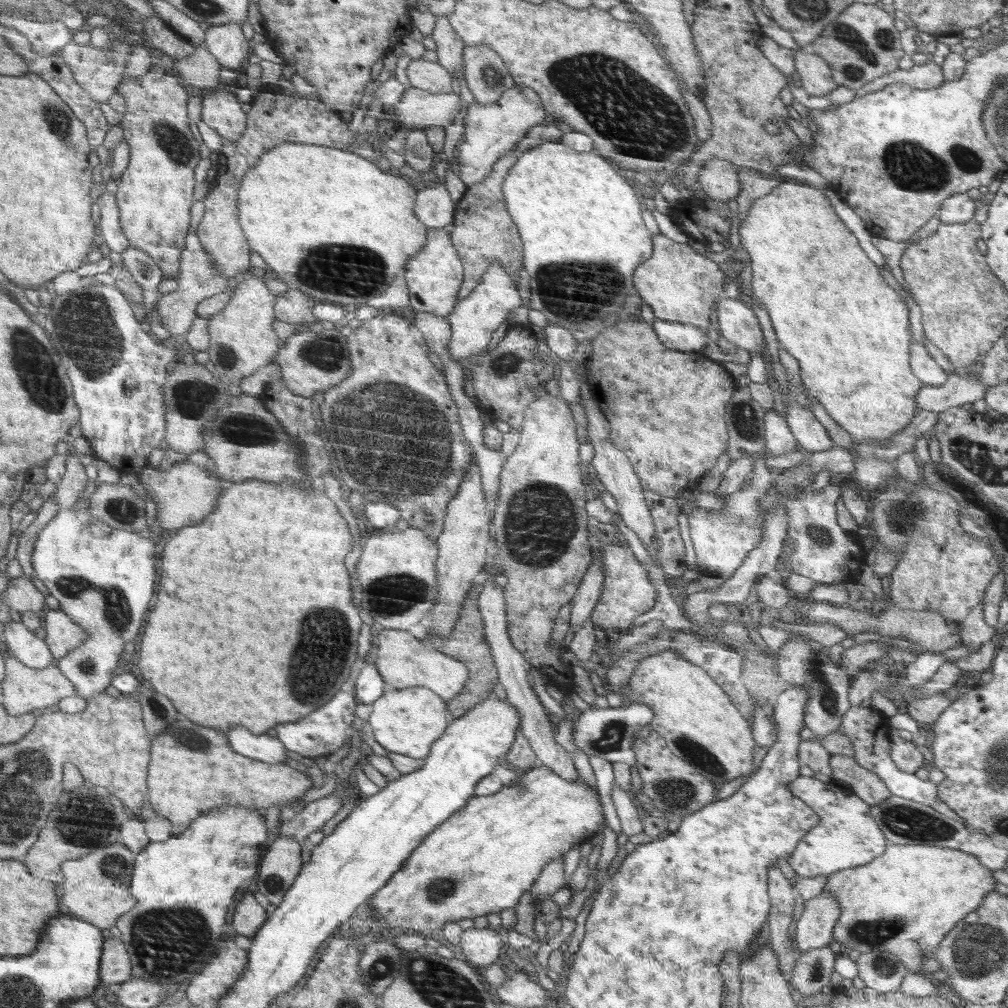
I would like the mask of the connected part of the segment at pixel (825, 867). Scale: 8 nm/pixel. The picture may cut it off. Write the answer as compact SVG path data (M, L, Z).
M800 775L788 784L790 792L809 809L816 810L820 823L808 832L790 856L788 865L801 877L834 875L839 871L869 864L881 856L889 846L885 834L872 816L872 806L837 782L824 783L815 777Z

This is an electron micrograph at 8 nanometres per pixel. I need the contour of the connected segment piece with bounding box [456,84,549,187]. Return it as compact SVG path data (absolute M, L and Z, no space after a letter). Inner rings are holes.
M518 84L504 92L496 103L476 102L466 105L463 114L466 132L462 143L458 144L456 172L467 187L482 182L501 156L514 149L517 142L524 139L533 126L549 119L538 94L531 88Z

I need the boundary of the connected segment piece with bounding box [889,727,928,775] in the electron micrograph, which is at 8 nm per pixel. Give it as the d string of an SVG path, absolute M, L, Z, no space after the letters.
M891 727L890 756L894 764L902 771L914 775L918 768L926 764L927 753L914 743L914 741L902 740L898 731Z

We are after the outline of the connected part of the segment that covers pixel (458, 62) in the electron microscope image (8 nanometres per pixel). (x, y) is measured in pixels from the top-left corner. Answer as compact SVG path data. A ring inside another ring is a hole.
M445 15L436 16L431 37L436 43L438 62L451 74L463 71L463 48L465 42L454 32Z

